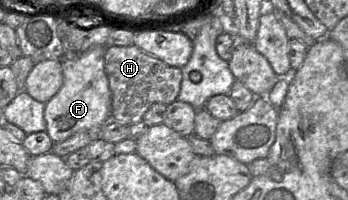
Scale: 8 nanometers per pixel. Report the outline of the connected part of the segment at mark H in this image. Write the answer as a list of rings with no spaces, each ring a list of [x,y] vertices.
[[[134,44],[106,46],[104,68],[112,97],[111,120],[131,125],[143,121],[145,112],[154,103],[169,105],[177,100],[182,81],[181,68],[166,64]]]

